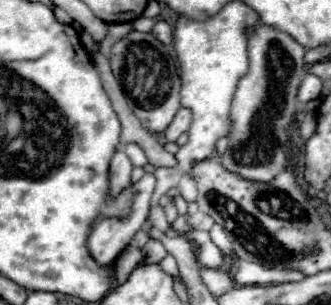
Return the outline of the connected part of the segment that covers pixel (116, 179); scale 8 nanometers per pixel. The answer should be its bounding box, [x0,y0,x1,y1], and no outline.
[109,152,131,198]

